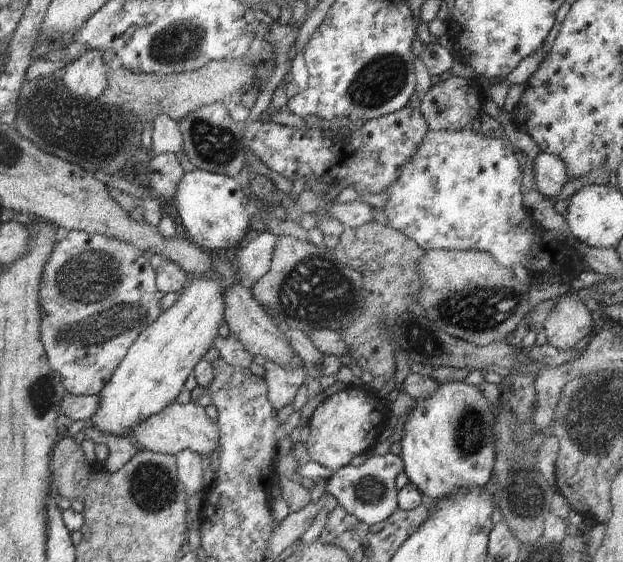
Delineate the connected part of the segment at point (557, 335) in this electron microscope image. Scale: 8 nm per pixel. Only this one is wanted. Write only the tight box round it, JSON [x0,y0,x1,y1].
[544,297,594,351]

